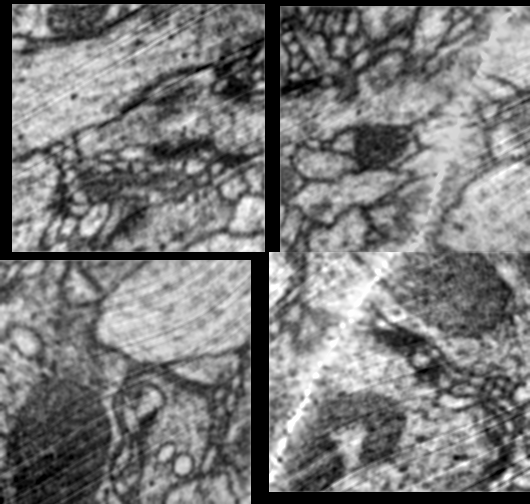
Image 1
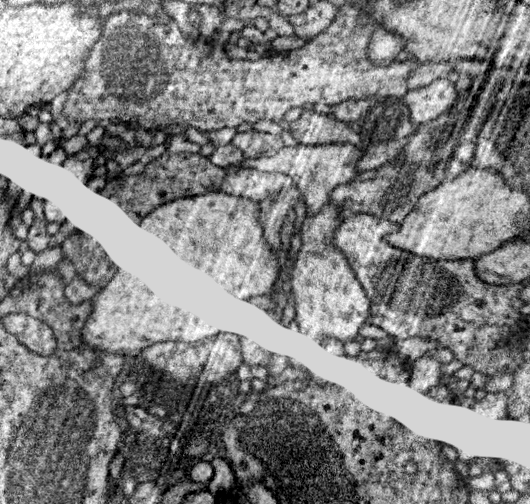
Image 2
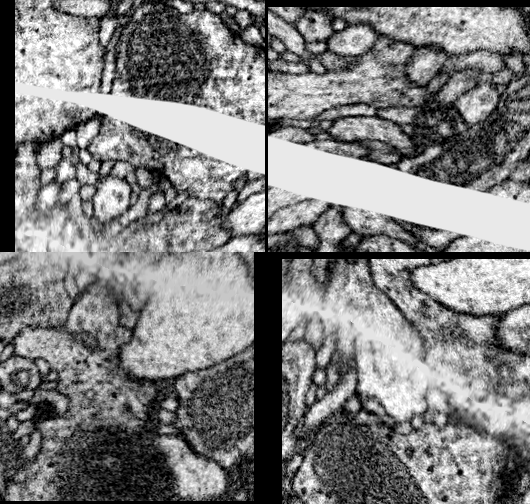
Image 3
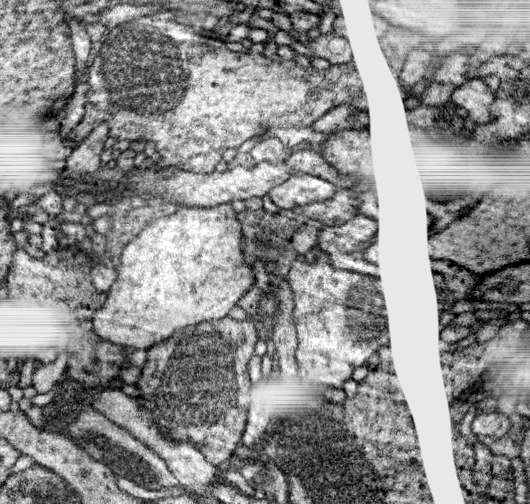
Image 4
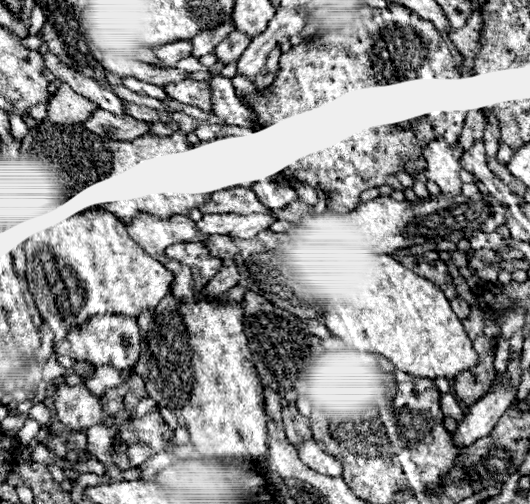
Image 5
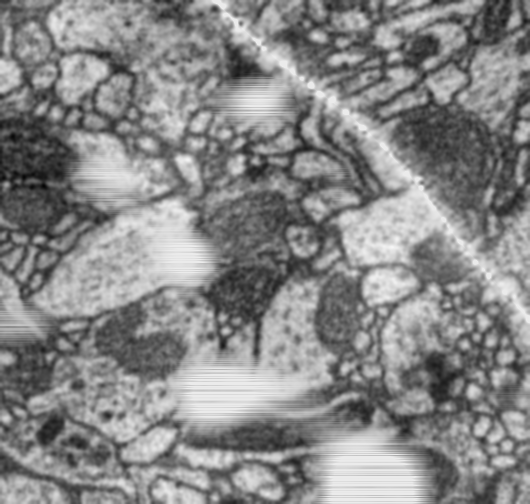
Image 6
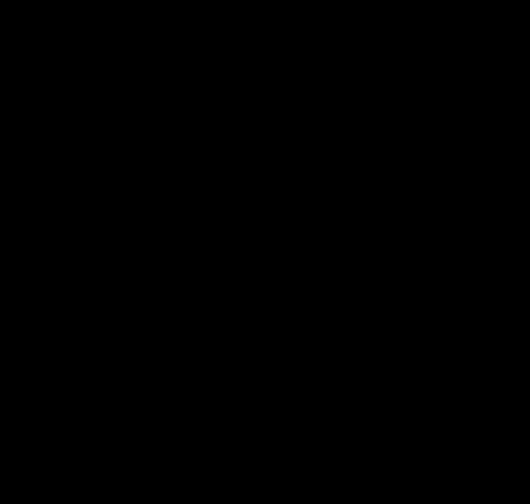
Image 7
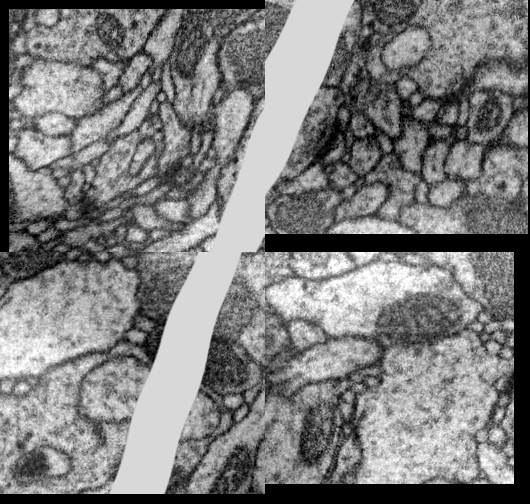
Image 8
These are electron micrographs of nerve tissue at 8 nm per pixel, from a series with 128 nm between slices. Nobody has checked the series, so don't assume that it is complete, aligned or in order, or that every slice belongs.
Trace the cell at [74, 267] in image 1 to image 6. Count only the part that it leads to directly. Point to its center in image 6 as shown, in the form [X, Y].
[46, 259]

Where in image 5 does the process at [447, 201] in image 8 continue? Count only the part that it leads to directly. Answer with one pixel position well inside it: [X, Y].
[123, 127]

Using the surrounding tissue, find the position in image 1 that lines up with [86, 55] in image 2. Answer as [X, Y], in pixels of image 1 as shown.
[111, 94]

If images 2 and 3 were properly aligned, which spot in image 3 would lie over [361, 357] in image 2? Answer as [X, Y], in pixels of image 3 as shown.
[429, 412]

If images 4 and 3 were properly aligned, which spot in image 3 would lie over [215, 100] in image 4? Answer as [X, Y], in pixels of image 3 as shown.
[234, 95]

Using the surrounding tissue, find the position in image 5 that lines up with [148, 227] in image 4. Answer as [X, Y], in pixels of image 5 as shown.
[401, 262]

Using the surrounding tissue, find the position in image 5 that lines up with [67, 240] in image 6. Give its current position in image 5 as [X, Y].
[455, 292]

